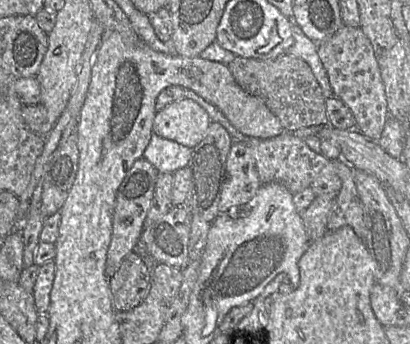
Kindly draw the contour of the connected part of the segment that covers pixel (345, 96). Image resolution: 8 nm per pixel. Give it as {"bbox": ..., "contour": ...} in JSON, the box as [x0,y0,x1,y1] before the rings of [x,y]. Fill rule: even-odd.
{"bbox":[317,25,390,141],"contour":[[[342,25],[317,46],[332,94],[349,107],[355,119],[355,129],[366,138],[378,141],[390,116],[380,70],[369,39],[360,27]]]}

